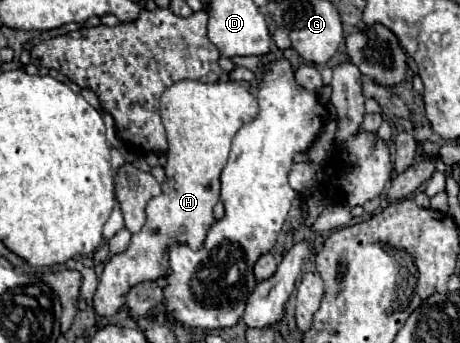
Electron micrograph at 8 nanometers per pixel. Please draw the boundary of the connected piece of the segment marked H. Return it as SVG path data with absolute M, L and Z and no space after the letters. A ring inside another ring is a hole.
M178 81L170 85L160 99L160 111L162 111L162 123L166 127L168 135L168 163L166 163L166 181L162 183L162 195L150 199L146 207L146 223L140 233L132 235L132 241L126 251L114 255L110 263L104 267L104 273L100 277L98 289L94 293L94 309L98 315L114 315L120 307L124 307L124 293L142 283L142 281L154 281L160 277L170 275L168 265L168 247L172 243L186 243L192 249L198 251L206 239L206 231L216 223L214 219L214 205L220 201L220 171L226 165L228 153L230 153L230 141L238 133L238 129L250 119L256 119L258 115L258 101L250 95L244 83L238 81L226 81L226 83L200 83L200 81Z

